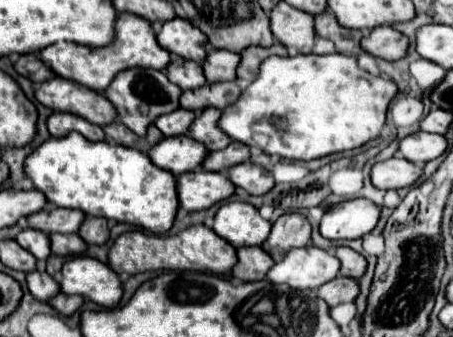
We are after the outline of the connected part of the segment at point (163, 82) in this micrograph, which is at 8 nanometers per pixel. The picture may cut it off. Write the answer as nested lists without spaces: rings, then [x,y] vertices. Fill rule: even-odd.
[[[132,68],[132,70],[124,70],[120,72],[114,82],[106,88],[106,98],[116,106],[118,116],[122,120],[122,124],[126,124],[132,132],[136,132],[138,136],[146,136],[146,130],[150,124],[154,124],[154,120],[162,114],[174,112],[180,108],[178,100],[182,90],[172,84],[166,74],[162,70],[152,70],[152,68]]]

